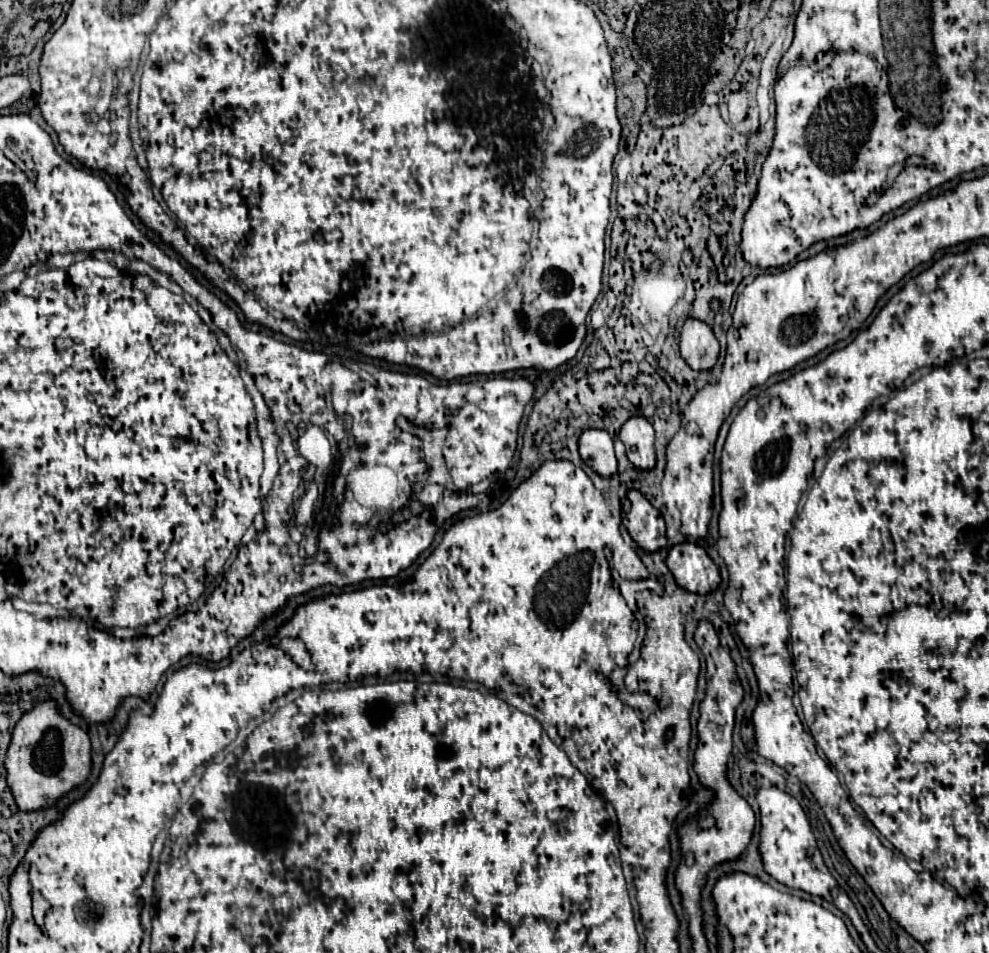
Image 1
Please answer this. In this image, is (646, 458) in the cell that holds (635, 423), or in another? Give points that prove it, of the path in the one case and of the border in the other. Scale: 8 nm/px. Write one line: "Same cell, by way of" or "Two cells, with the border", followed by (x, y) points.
Same cell, by way of (639, 437)

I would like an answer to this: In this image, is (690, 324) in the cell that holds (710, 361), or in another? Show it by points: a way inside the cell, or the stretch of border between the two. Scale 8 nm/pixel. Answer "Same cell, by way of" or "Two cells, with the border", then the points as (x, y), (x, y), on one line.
Same cell, by way of (713, 347)

